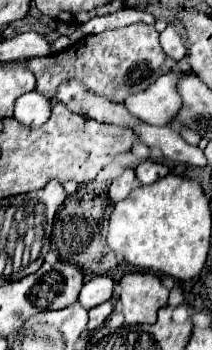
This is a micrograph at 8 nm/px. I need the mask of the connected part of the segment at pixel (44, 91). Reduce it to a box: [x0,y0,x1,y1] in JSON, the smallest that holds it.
[26,22,176,104]

